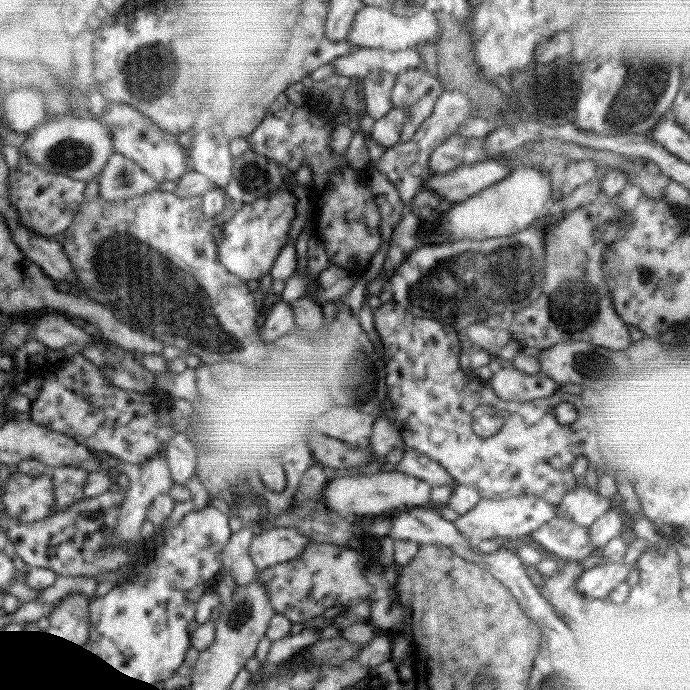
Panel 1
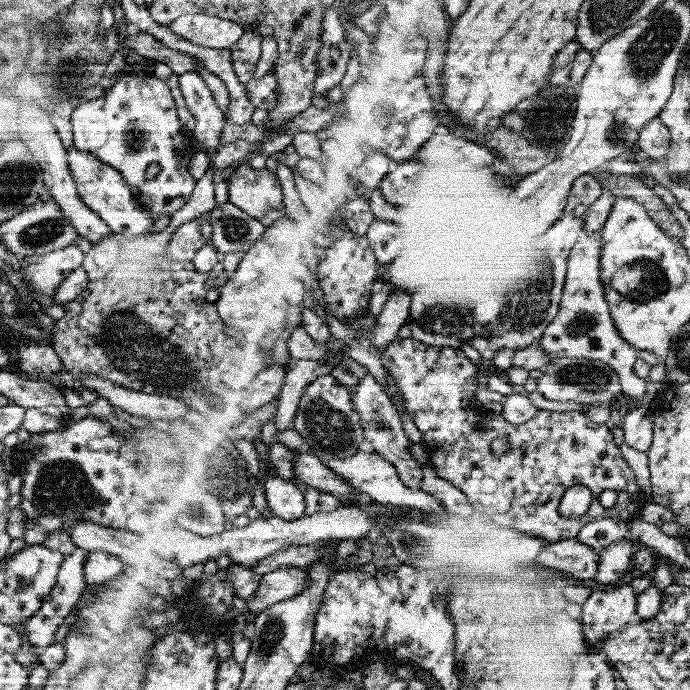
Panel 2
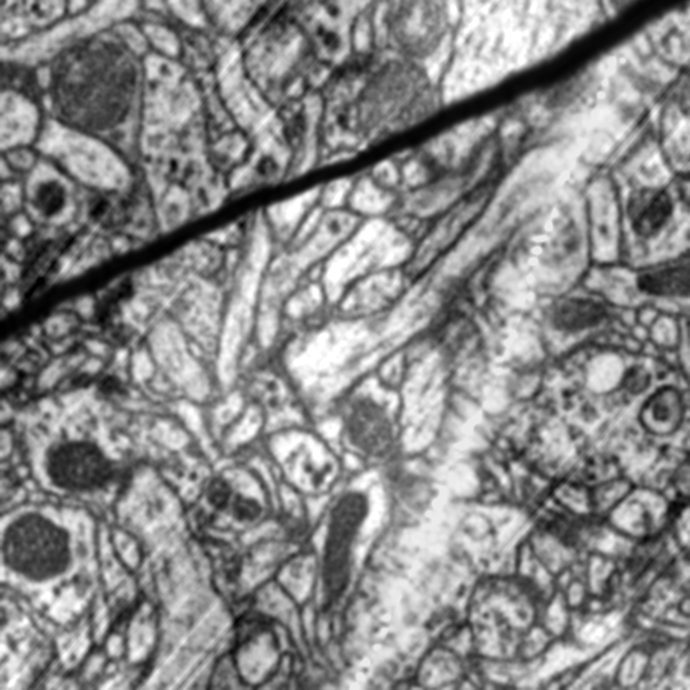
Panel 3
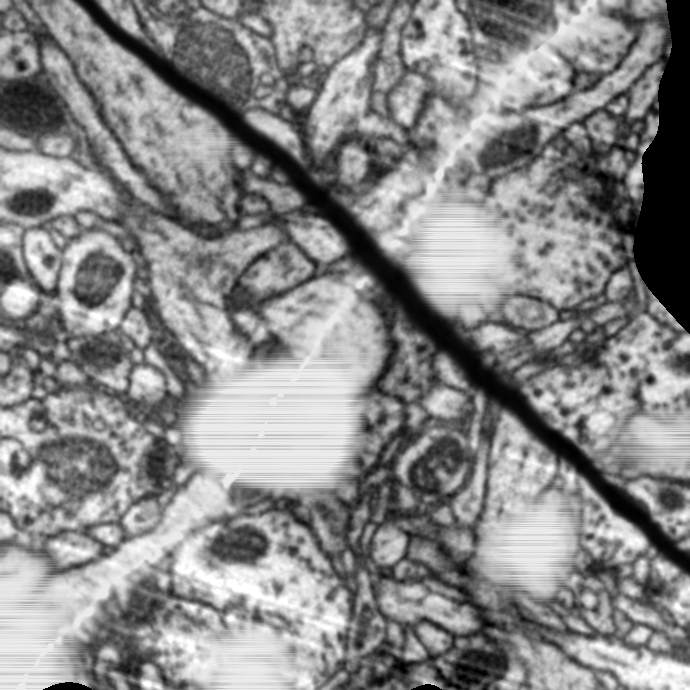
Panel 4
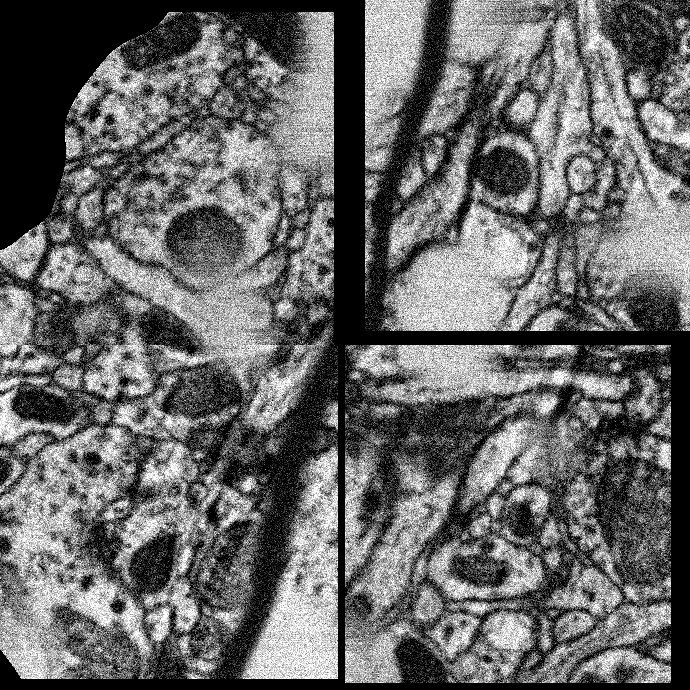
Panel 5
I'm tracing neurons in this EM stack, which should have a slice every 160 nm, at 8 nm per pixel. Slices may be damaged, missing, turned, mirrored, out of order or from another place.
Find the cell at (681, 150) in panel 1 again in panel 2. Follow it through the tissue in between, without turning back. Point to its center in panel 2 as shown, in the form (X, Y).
(653, 141)

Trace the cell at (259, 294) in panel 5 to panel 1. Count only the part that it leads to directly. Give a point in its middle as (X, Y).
(150, 57)

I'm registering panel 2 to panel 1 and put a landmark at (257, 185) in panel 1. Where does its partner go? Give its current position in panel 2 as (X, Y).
(248, 244)

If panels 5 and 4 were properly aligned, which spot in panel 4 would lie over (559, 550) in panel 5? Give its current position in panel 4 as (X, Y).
(69, 376)

